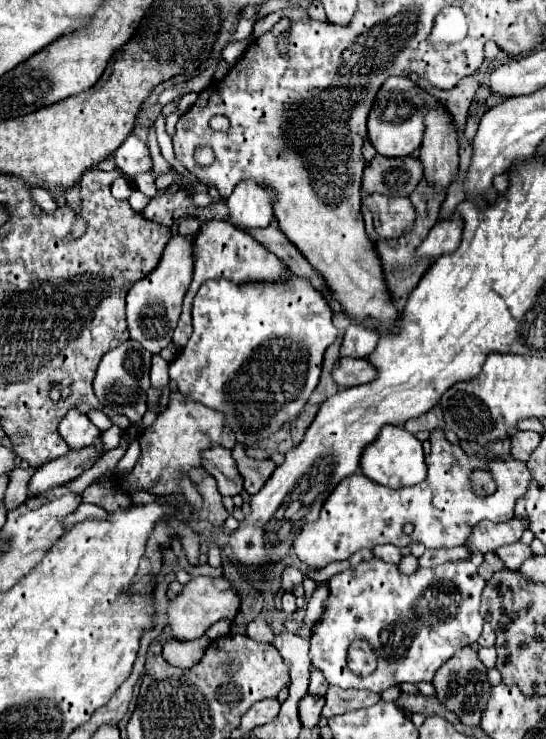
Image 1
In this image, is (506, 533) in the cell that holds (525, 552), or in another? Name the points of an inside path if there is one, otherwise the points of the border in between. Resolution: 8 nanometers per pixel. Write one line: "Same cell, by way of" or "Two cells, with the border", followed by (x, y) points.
Two cells, with the border (495, 552), (499, 547), (504, 547), (505, 545), (510, 545), (511, 543), (516, 543), (517, 541), (520, 541)

